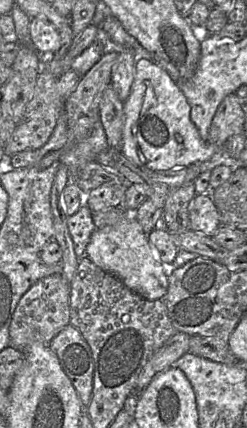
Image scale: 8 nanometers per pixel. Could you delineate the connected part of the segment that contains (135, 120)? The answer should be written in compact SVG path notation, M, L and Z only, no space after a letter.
M141 58L136 63L132 91L124 101L122 153L139 168L166 171L200 164L221 154L223 147L203 140L190 118L190 105L171 79L157 63Z

